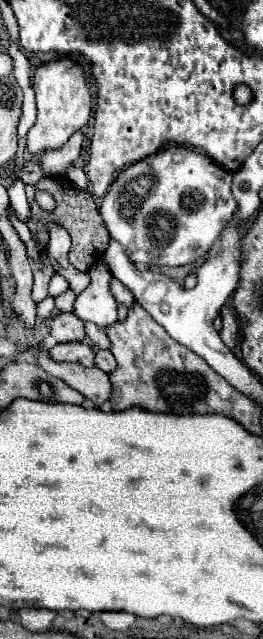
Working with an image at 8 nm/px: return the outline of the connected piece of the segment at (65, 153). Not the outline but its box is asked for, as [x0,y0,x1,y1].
[42,132,84,176]

